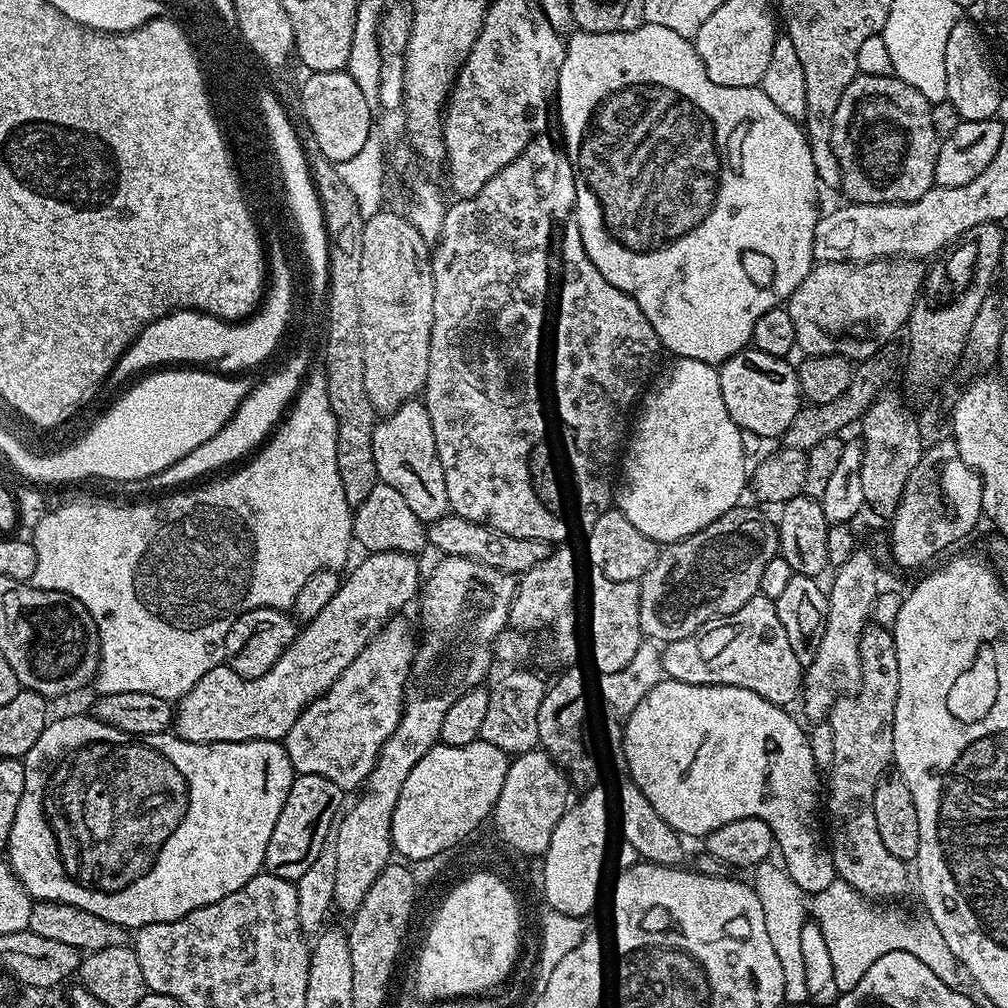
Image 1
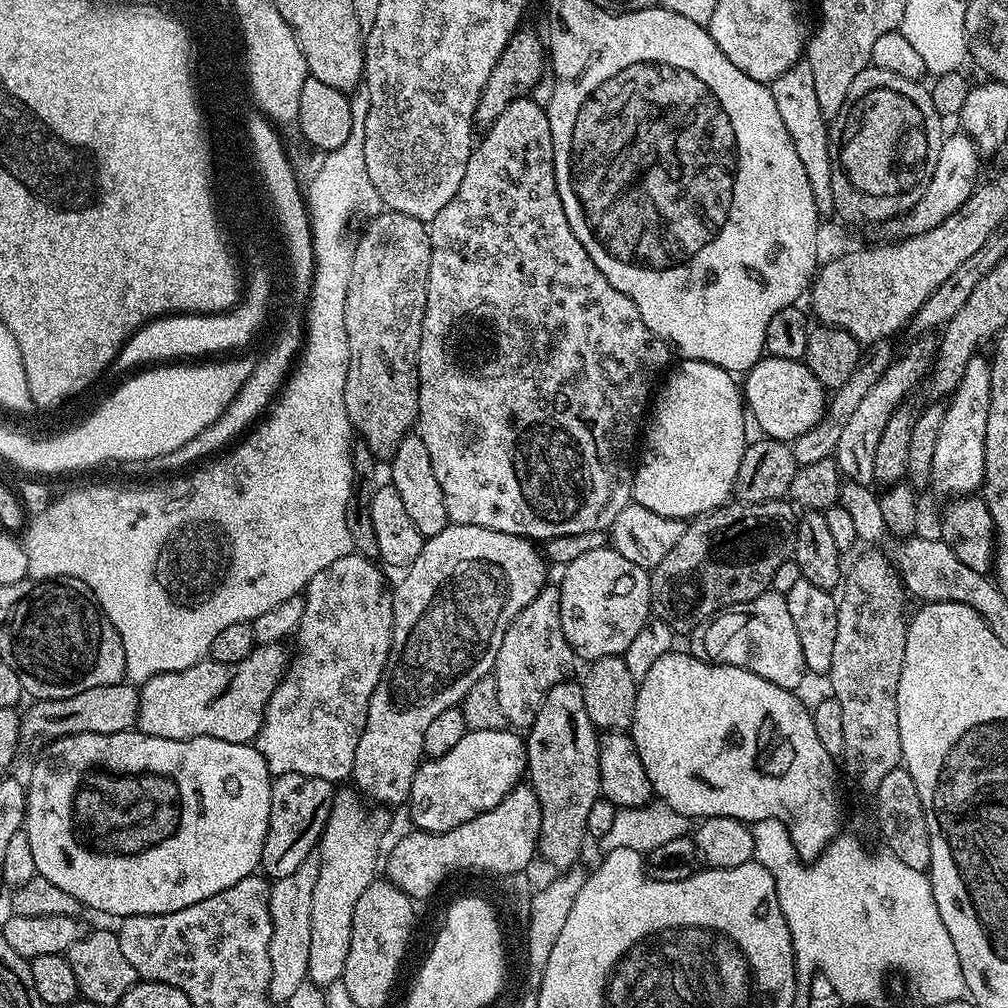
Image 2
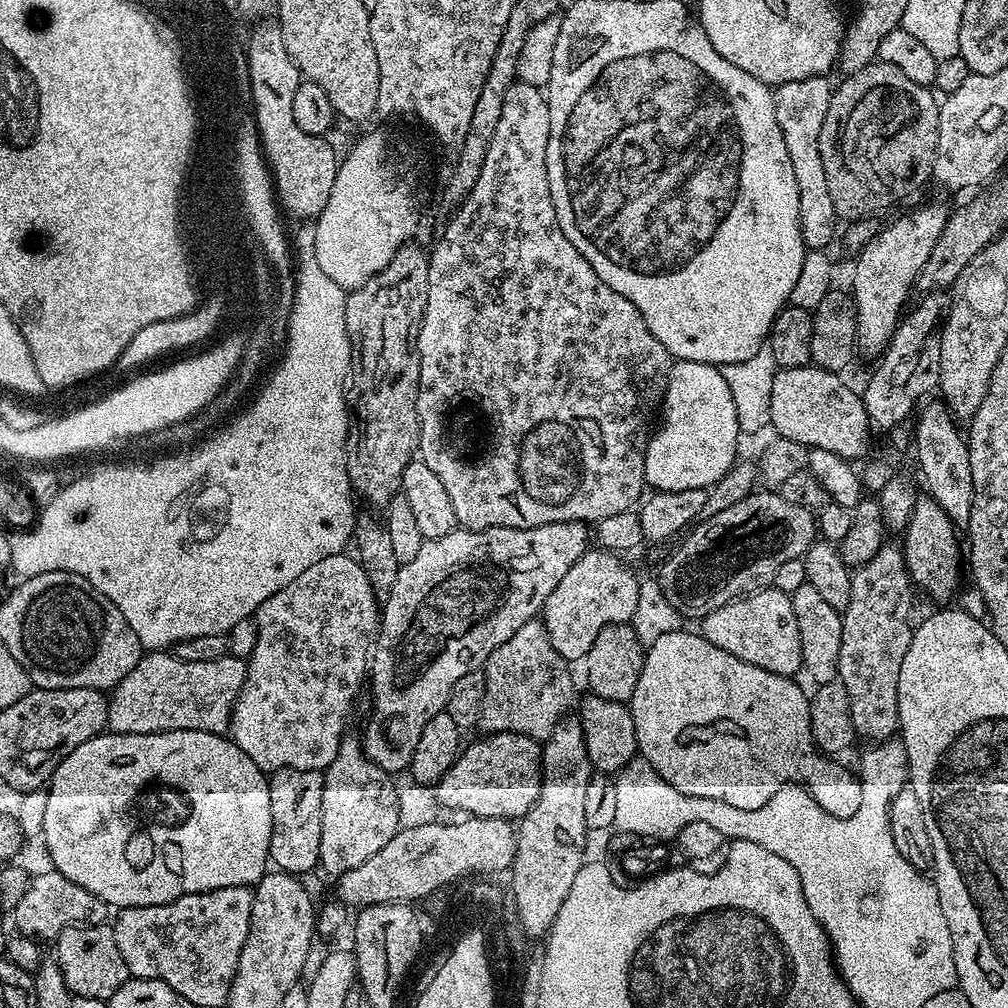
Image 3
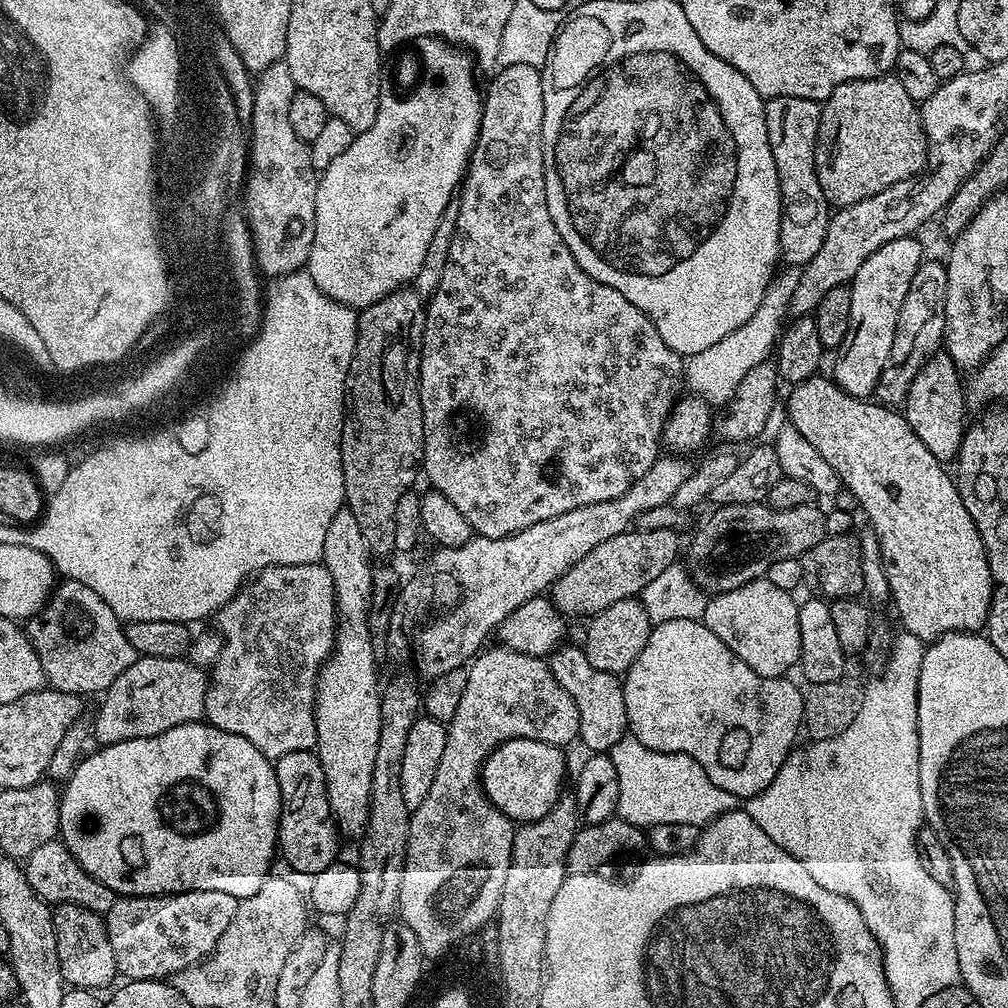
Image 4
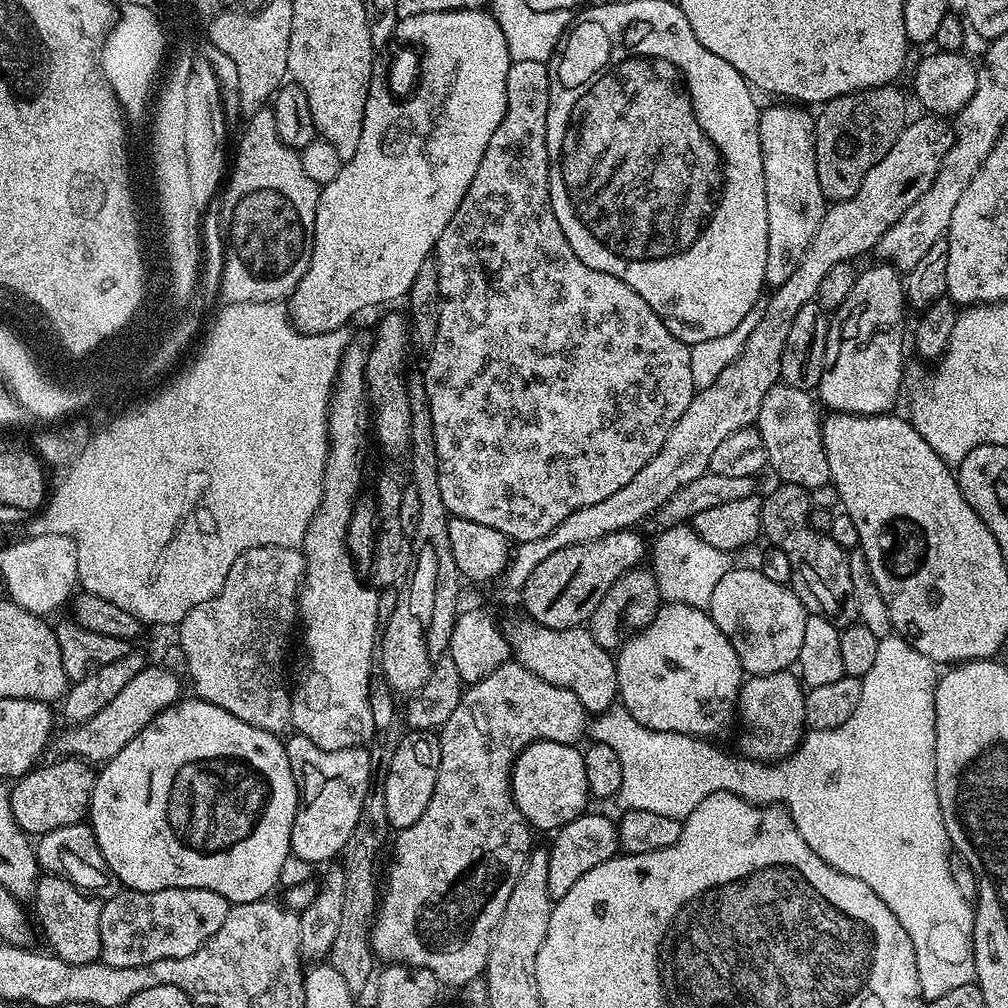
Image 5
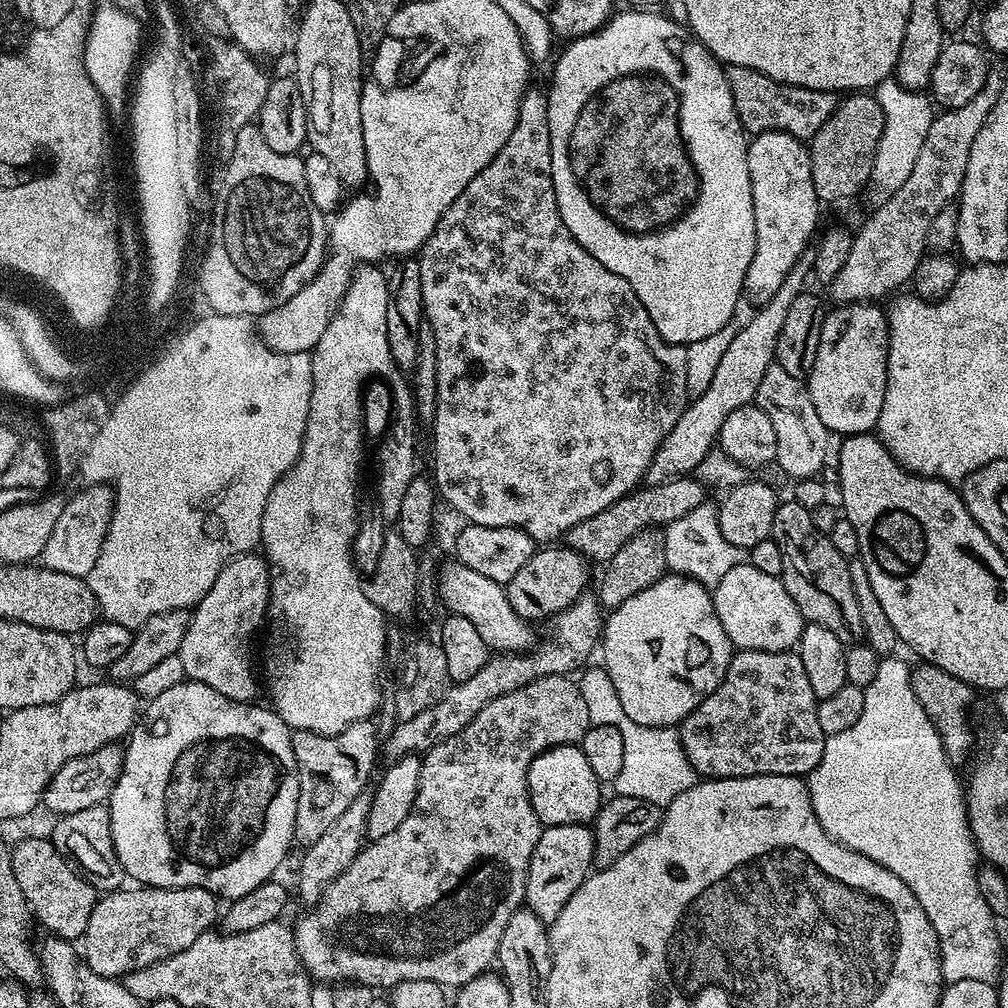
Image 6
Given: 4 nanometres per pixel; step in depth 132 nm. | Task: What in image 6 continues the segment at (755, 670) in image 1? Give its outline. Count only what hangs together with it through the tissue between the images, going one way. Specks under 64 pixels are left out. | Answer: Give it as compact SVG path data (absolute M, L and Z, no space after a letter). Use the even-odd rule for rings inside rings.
M741 562L724 575L711 594L718 622L722 622L722 630L726 630L733 649L787 652L799 645L806 621L781 577L762 574L752 564Z

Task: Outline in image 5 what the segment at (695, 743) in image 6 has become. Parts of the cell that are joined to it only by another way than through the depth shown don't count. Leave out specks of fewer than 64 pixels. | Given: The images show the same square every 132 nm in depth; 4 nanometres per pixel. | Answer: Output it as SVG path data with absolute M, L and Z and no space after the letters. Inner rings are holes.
M792 670L775 672L774 674L762 674L761 676L748 676L740 685L740 698L738 701L738 724L744 729L740 732L739 755L749 760L761 762L775 762L786 760L795 752L804 739L806 731L804 719L804 698L806 689L797 673Z

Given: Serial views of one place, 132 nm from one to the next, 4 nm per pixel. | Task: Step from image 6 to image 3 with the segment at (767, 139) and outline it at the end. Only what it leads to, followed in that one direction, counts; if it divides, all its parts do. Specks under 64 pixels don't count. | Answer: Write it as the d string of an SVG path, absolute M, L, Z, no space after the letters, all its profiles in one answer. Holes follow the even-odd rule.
M827 75L800 78L798 82L775 85L772 101L776 107L778 130L786 142L790 166L794 168L794 179L798 184L798 218L805 249L824 250L836 236L838 217L830 190L826 187L826 170L822 170L822 154L818 150L818 134L822 134L822 122L830 106L833 85L828 84Z

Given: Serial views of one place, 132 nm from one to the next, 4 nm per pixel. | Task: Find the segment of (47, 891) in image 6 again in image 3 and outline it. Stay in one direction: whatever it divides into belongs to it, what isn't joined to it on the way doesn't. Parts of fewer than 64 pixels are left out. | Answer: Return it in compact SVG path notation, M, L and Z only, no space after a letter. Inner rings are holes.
M107 923L75 924L56 936L54 947L56 965L62 970L68 991L73 996L107 1002L130 979L126 962L122 962L122 953L118 951L118 942Z

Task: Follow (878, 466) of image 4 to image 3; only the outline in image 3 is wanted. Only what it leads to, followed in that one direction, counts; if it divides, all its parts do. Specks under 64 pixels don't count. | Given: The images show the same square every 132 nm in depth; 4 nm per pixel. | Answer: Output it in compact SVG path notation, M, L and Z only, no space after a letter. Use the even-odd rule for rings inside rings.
M809 366L806 368L781 368L777 371L770 390L771 427L776 436L790 438L795 444L803 444L805 448L821 448L830 450L830 454L838 454L845 458L864 456L868 452L868 432L870 425L864 397L859 391L844 385L843 375L827 372L824 368ZM930 498L917 499L916 504L912 508L912 513L908 518L908 527L905 528L902 533L902 547L904 549L904 561L906 562L906 566L908 567L908 577L909 579L912 580L913 585L915 585L915 587L919 589L919 591L921 588L921 590L924 591L925 594L928 595L929 598L932 600L944 600L940 602L948 602L951 601L948 599L950 599L952 595L953 599L953 597L955 597L957 593L961 591L962 583L960 584L960 564L962 568L962 540L961 537L960 540L958 537L956 537L956 532L958 532L957 525L953 524L952 519L950 519L950 517L948 517L946 513L944 513L944 511L942 510L942 506L938 506Z

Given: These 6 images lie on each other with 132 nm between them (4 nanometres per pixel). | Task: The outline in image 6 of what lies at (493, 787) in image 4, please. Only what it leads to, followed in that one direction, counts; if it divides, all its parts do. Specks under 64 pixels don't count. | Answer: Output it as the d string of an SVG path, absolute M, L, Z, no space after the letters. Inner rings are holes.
M563 744L540 752L528 771L528 797L534 814L538 814L541 825L588 824L595 821L600 811L602 781L590 770L586 754L582 754L579 744Z

